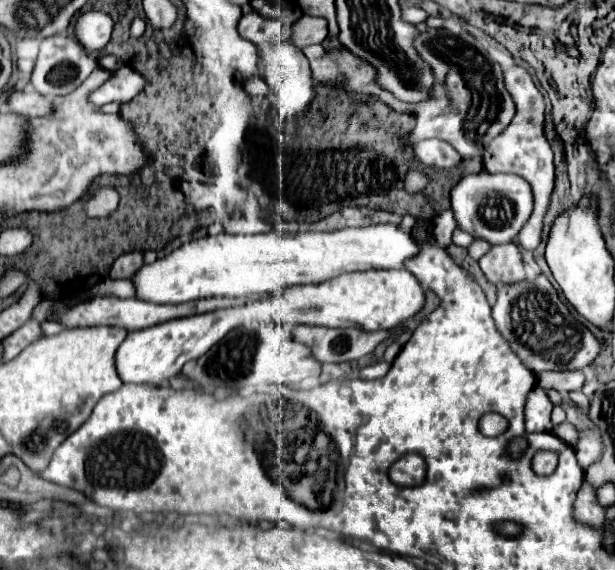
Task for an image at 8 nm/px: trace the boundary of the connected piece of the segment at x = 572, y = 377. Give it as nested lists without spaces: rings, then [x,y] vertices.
[[[540,372],[536,374],[536,384],[544,390],[568,394],[584,386],[584,372]]]

